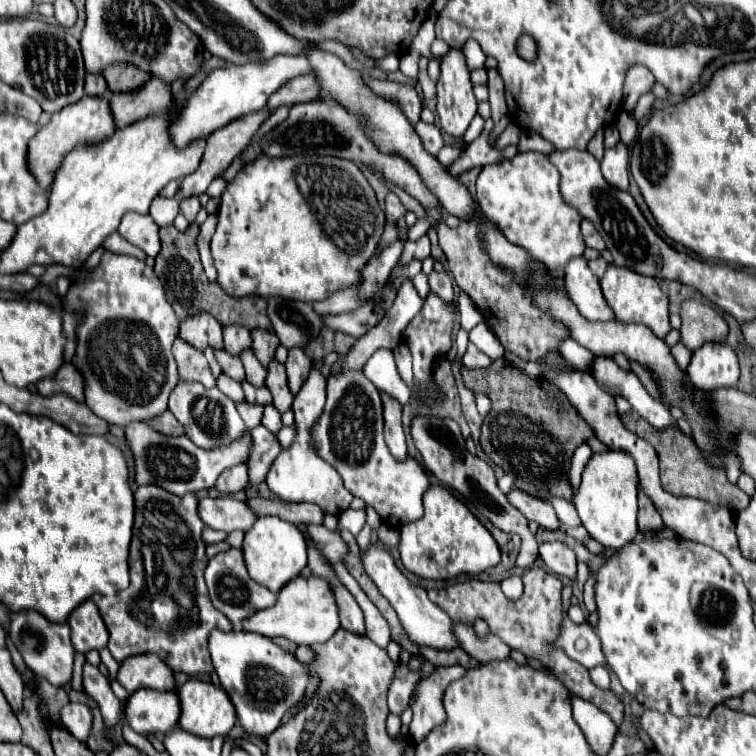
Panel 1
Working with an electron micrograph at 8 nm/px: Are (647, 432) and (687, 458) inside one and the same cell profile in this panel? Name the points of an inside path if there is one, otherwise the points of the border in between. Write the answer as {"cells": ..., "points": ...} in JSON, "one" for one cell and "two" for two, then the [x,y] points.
{"cells":"one","points":[[667,449]]}

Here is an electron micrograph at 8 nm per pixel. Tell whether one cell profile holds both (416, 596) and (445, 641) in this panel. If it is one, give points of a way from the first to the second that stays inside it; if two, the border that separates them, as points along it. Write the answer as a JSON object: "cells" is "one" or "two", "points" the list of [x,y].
{"cells":"one","points":[[420,621]]}

